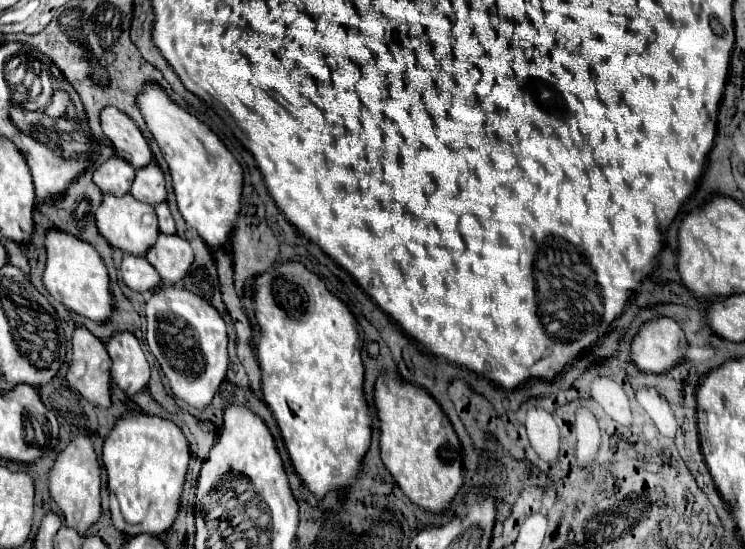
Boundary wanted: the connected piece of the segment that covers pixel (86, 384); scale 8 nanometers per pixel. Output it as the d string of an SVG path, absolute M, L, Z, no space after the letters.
M79 326L73 334L73 360L69 364L67 382L79 390L91 404L111 406L111 360L105 344L95 338L87 328Z

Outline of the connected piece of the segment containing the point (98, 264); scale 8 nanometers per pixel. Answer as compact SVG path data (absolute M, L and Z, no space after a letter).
M49 230L47 232L47 268L43 274L43 284L49 294L65 304L69 310L93 320L93 322L107 322L113 314L113 294L109 284L109 272L101 260L101 256L89 246L89 242L77 240L75 236Z

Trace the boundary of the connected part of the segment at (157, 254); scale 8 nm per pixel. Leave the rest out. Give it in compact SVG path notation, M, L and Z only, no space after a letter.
M159 234L155 246L149 248L145 258L159 272L165 284L177 284L185 278L189 266L193 264L193 250L189 242L177 234L173 236Z

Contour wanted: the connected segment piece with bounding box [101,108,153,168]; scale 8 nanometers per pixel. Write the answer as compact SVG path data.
M105 108L105 112L101 112L101 126L113 142L117 156L127 160L135 168L143 168L153 160L153 152L145 136L127 114L119 112L117 108Z

